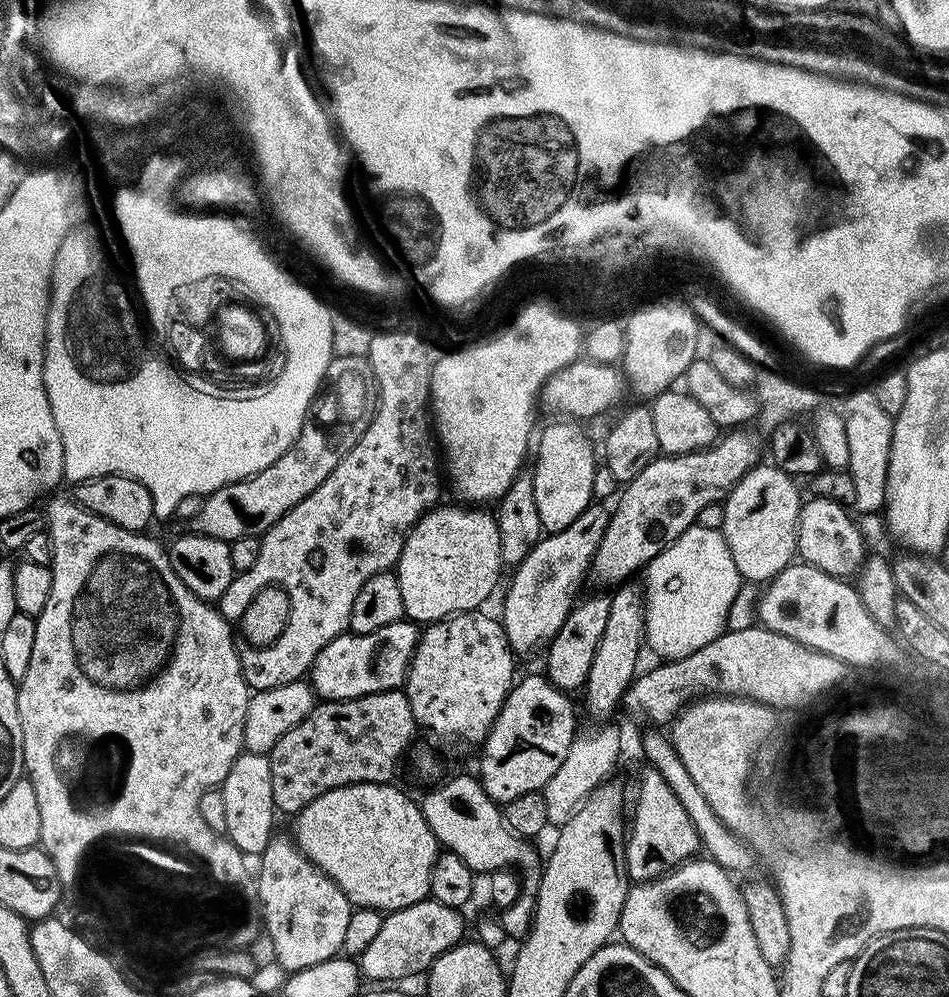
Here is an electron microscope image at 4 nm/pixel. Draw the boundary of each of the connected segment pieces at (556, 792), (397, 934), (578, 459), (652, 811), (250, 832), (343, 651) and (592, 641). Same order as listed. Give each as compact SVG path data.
M603 725L599 727L602 728L600 730L579 733L572 740L570 750L557 773L541 789L549 825L561 826L566 823L587 795L611 775L609 773L617 764L622 750L622 732L618 727L610 725Z
M427 898L406 906L397 912L387 913L382 930L366 946L358 958L361 977L368 980L404 980L407 976L427 973L429 966L443 952L461 943L464 936L464 920L461 909L442 906L442 902Z
M564 418L552 423L556 424L546 425L541 432L539 429L534 444L536 465L530 469L534 506L538 506L540 527L548 534L566 530L566 526L570 526L570 522L574 522L574 518L578 518L578 514L582 514L593 503L591 486L598 465L597 453L596 456L592 453L592 444L579 423Z
M645 767L643 771L624 846L627 878L632 882L656 880L665 872L693 859L701 851L699 836L687 817L682 802L679 802L657 771L650 767Z
M241 753L226 774L220 791L225 801L226 832L230 842L238 846L245 857L259 857L274 835L274 818L276 818L273 790L270 781L270 766L267 757L259 753Z
M407 618L395 620L390 622L390 626L382 626L382 630L361 636L351 630L343 632L338 638L322 646L322 650L314 658L310 669L312 691L321 701L325 701L353 700L366 694L403 689L417 639L417 625Z
M611 595L605 596L588 596L585 600L577 599L569 608L566 614L566 622L562 622L562 626L558 630L558 634L554 634L554 638L548 641L544 656L544 668L548 681L556 688L562 689L563 692L572 694L576 688L579 689L583 685L584 680L590 674L590 662L594 662L594 650L598 650L598 642L602 638L602 630L606 630L606 622L610 618L610 602Z

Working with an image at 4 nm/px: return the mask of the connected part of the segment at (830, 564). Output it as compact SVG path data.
M830 497L808 498L800 505L800 516L796 519L796 551L799 559L813 564L826 574L848 578L864 561L866 549L854 521L848 517L849 509Z

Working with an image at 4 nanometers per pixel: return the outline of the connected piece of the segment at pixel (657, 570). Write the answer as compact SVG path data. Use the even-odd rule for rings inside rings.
M693 526L685 530L674 543L662 554L658 554L643 569L644 588L642 599L644 602L643 639L665 661L680 660L684 656L694 654L702 646L714 642L720 633L725 631L724 619L740 592L742 577L738 566L734 566L734 558L728 549L720 532L709 528Z

